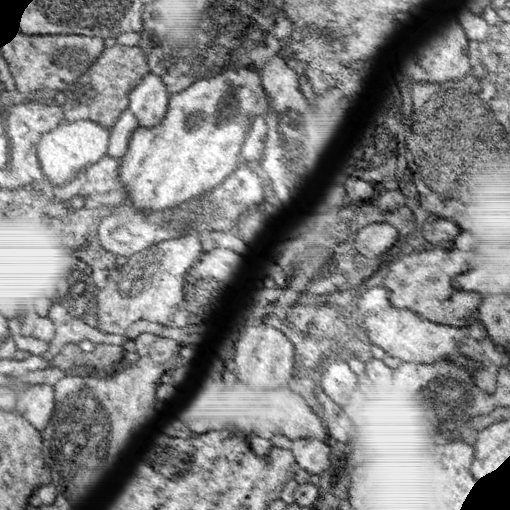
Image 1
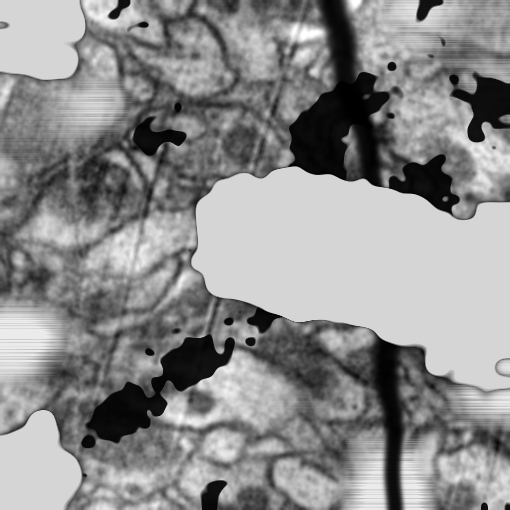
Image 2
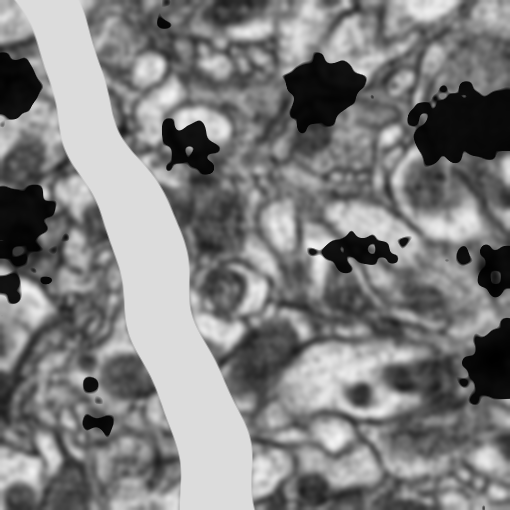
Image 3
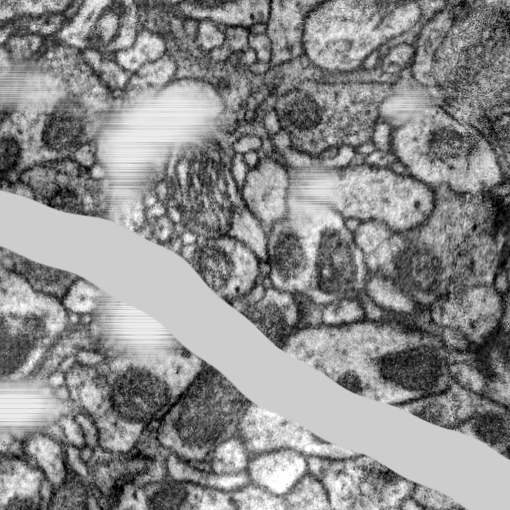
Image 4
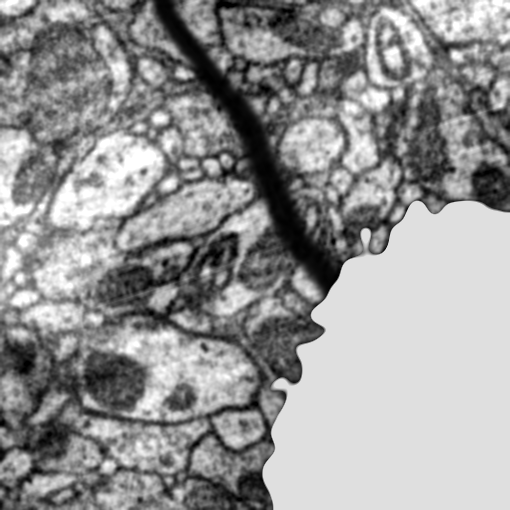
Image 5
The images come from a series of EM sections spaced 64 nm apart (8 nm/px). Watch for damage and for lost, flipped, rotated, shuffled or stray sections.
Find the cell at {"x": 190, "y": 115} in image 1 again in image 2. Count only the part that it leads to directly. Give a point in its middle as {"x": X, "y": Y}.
{"x": 193, "y": 391}

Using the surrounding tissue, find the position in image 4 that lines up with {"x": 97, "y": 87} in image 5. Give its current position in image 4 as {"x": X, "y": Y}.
{"x": 448, "y": 66}

